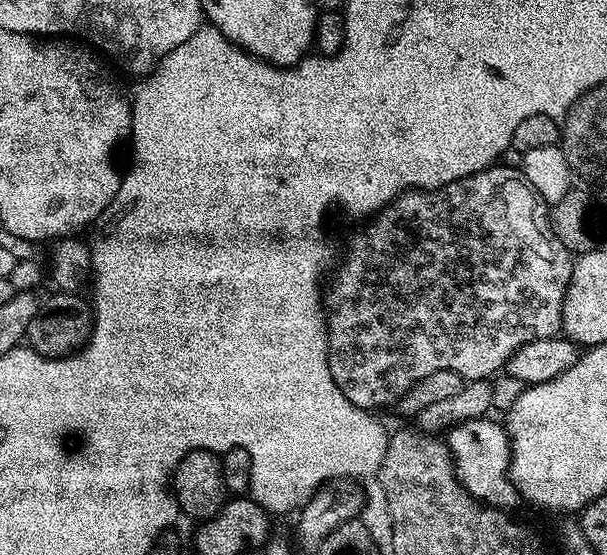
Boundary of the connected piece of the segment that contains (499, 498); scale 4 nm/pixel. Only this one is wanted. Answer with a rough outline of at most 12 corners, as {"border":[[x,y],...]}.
{"border":[[484,416],[448,430],[457,479],[505,511],[519,501],[509,435]]}

